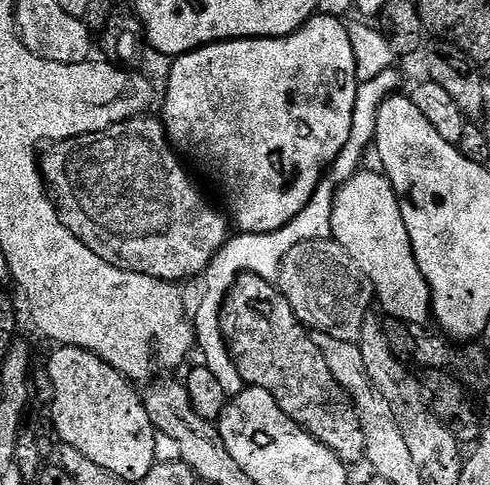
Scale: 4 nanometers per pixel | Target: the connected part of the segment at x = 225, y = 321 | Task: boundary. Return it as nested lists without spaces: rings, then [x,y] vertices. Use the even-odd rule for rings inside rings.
[[[253,273],[240,274],[228,290],[224,305],[220,308],[220,330],[245,386],[270,391],[270,395],[274,395],[278,407],[282,407],[285,415],[294,419],[294,423],[301,425],[314,439],[330,447],[330,451],[334,451],[340,461],[353,463],[352,461],[359,462],[363,458],[362,427],[358,423],[358,415],[354,411],[350,395],[346,395],[346,391],[338,387],[338,379],[330,375],[330,367],[326,367],[322,351],[318,351],[312,341],[312,333],[296,318],[290,303],[280,294],[279,288],[273,282]]]

